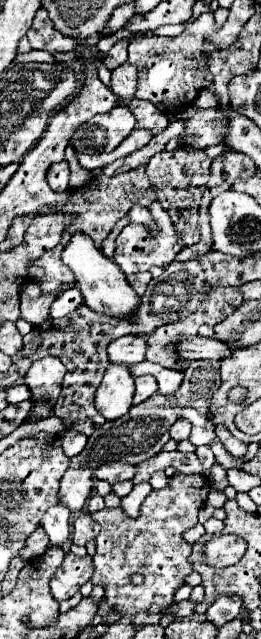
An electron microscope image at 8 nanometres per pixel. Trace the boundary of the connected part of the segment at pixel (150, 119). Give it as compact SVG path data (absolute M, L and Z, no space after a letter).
M129 100L127 102L129 110L133 112L137 124L135 124L135 130L149 130L152 136L156 136L162 130L164 130L168 125L168 118L165 113L161 112L158 108L155 108L151 102L147 100Z

